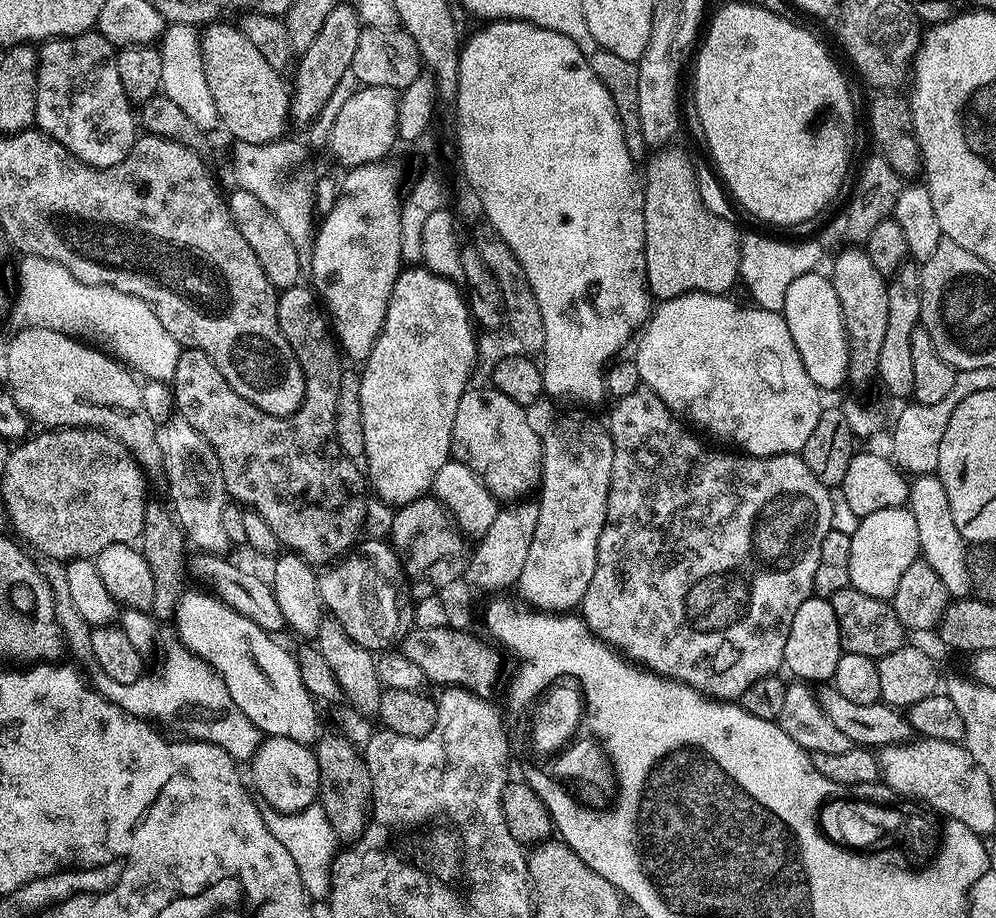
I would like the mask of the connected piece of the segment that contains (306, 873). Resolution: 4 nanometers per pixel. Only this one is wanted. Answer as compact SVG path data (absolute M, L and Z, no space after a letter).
M319 802L301 812L279 812L274 806L261 803L260 813L262 822L266 822L266 830L270 830L270 834L286 846L290 858L294 858L294 866L298 866L298 874L309 897L316 902L327 901L332 890L332 864L338 855L338 841L334 826L330 826L330 818L326 818L326 810L322 810Z

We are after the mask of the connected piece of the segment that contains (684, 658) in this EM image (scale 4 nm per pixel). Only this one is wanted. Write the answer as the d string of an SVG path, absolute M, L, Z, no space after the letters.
M642 386L634 390L634 394L619 397L613 404L616 405L612 408L612 417L606 420L606 427L614 442L614 470L610 474L606 524L596 543L594 578L590 578L582 605L584 625L631 663L655 672L657 676L680 680L713 700L739 701L740 695L754 686L758 678L773 675L776 667L779 669L783 665L790 622L794 622L798 606L813 595L814 570L818 570L822 538L832 531L833 493L825 484L820 484L814 474L810 474L810 466L806 466L803 455L787 452L781 456L750 456L739 450L719 452L716 448L707 448L695 436L697 433L649 388Z

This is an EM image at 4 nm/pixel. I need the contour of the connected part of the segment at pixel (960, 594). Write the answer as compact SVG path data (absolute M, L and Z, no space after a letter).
M918 476L911 481L908 490L907 507L914 514L914 523L918 525L920 556L942 578L949 597L968 598L972 596L972 583L968 569L968 550L958 526L954 526L954 514L950 514L950 498L946 498L946 486L942 486L940 476Z

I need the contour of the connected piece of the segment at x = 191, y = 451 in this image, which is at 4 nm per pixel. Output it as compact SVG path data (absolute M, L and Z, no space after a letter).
M173 416L159 425L155 437L158 448L164 455L162 470L166 474L170 498L174 504L172 510L185 539L203 553L225 555L226 550L229 551L232 546L222 521L222 511L228 503L228 495L222 479L221 463L218 462L213 447L179 416Z

